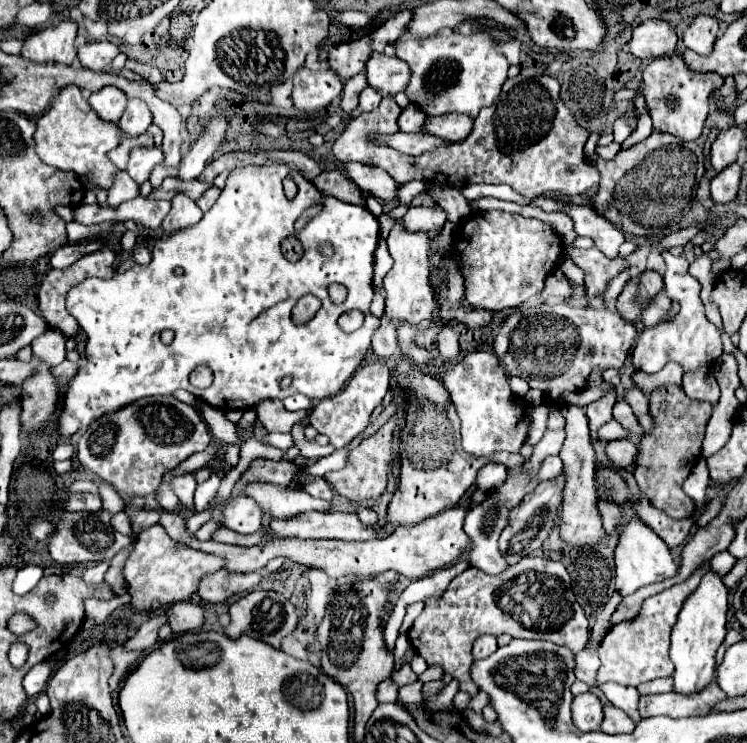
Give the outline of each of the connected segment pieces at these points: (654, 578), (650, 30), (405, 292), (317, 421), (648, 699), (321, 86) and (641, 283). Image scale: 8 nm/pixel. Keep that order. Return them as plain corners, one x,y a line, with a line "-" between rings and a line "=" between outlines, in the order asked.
633,518
619,534
619,544
615,550
615,564
617,564
617,592
621,596
633,594
641,586
655,584
669,580
677,574
677,564
667,548
667,544
649,528
645,526
639,518
=
647,20
633,30
629,40
629,52
635,58
661,58
671,56
677,46
675,30
663,20
=
401,222
395,224
391,230
389,238
389,254
393,258
393,266
385,276
385,316
389,320
401,320
409,324
419,324
423,320
433,319
433,310
435,310
435,298
433,290
429,284
429,238
425,232
405,232
=
375,362
375,364
365,364
361,368
355,370
355,374
351,376
351,380
347,382
347,386
331,396
321,400
309,414
309,424
319,432
325,434
329,438
329,442
335,448
343,448
345,444
349,444
359,432
363,432
369,426
369,418
373,414
373,410
381,404
383,396
389,392
389,378
391,372
383,362
=
711,684
697,696
681,696
677,692
669,694
653,694
639,698
639,714
641,718
651,716
669,716
669,718
685,718
685,716
701,716
709,712
717,702
725,700
725,694
717,684
=
301,68
293,78
291,100
297,110
313,114
325,108
341,90
343,90
343,84
339,76
333,76
333,72
323,70
313,74
311,70
=
645,270
635,284
627,284
619,294
615,308
619,316
627,322
637,322
641,318
641,310
663,290
663,278
659,272

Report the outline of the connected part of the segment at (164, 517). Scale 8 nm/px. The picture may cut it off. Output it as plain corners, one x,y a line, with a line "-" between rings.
455,506
449,508
437,516
431,516
429,520
423,520
417,526
409,528
397,528
393,534
387,538
375,538
371,542
345,542
345,540
301,540
301,538
269,538
263,540
257,546
231,546
231,544
221,544
215,540
201,542
197,540
185,526
185,518
179,514
179,510
173,512
163,512
161,514
161,524
165,526
167,534
173,540
181,540
183,544
197,548
201,552
209,552
215,556
221,556
227,560
227,570
229,572
255,572
263,568
269,560
283,556
289,558
297,564
309,566
309,568
321,568
331,574
361,574
361,576
373,576
381,574
385,570
395,570
411,580
423,578
439,568
445,568
447,564
455,562
461,552
471,544
469,536
463,536
463,518
469,512
469,506

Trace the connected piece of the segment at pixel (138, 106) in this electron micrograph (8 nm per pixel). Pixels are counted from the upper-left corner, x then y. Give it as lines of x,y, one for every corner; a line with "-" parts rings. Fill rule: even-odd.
129,100
125,114
119,120
119,130
123,136
139,136
145,134
151,124
149,108
145,108
143,100

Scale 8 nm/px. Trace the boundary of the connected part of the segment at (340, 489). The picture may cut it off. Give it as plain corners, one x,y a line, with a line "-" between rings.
389,420
385,426
381,426
373,436
365,438
357,448
351,450
349,464
341,472
329,472
325,474
325,480
333,486
333,490
353,502
369,500
369,498
379,498
387,486
387,470
391,464
391,438
393,438
393,428
395,422

